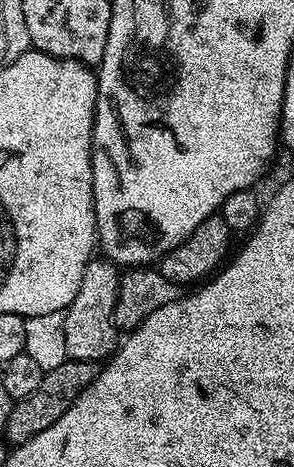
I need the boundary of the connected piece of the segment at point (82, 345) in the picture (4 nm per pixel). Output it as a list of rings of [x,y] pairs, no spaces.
[[[94,258],[89,261],[83,274],[83,282],[79,286],[79,294],[75,294],[71,306],[64,311],[68,359],[79,362],[104,362],[117,351],[119,329],[113,321],[113,311],[120,285],[119,268],[112,260]]]

